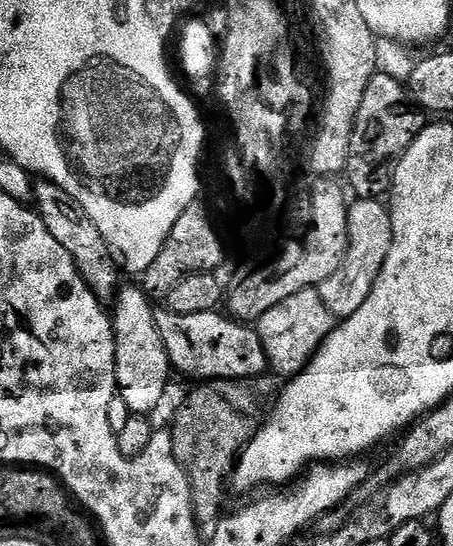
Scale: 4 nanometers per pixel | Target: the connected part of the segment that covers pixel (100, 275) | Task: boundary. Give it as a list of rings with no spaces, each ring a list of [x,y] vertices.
[[[41,178],[34,187],[34,210],[46,225],[46,229],[50,229],[50,237],[54,237],[54,241],[58,241],[58,245],[62,245],[66,253],[70,253],[78,273],[86,281],[88,288],[96,294],[96,298],[101,301],[115,300],[116,292],[122,286],[121,264],[106,237],[98,233],[98,225],[90,221],[78,201],[74,201],[74,197],[70,197],[64,187],[59,187],[50,179]]]

